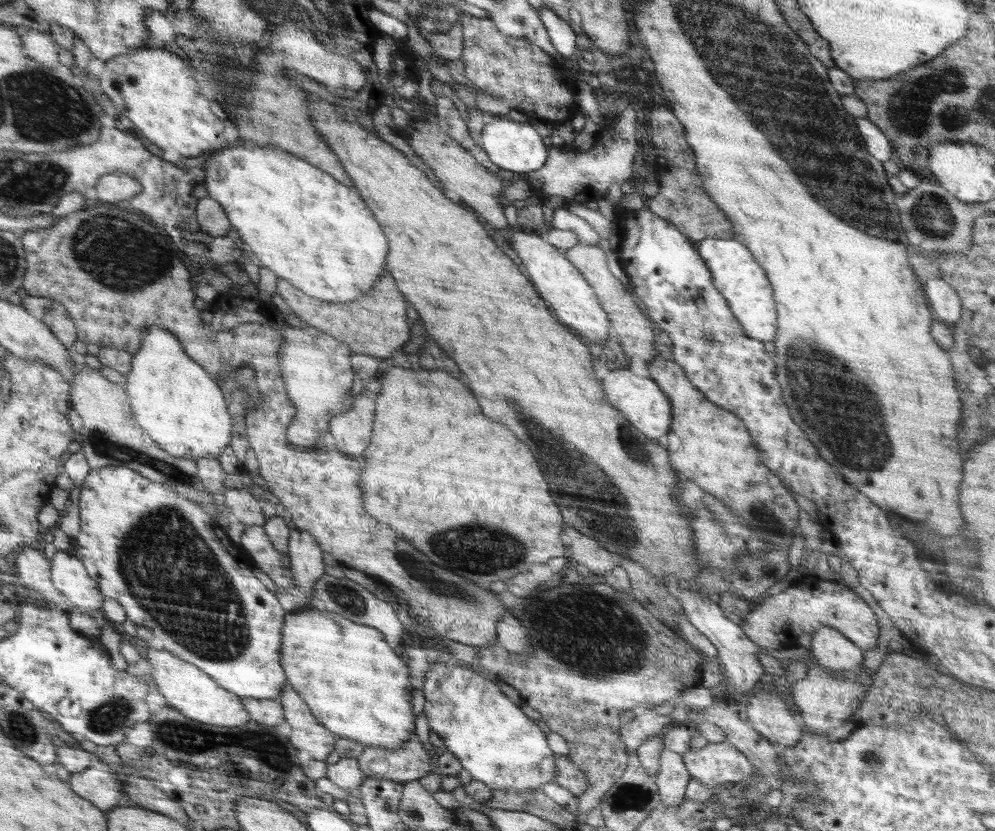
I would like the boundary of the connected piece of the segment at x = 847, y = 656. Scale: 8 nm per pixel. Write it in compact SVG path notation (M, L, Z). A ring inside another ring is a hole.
M829 626L819 628L812 634L811 643L811 652L815 657L815 664L826 668L834 676L847 671L857 670L863 664L864 651L835 628L830 628Z

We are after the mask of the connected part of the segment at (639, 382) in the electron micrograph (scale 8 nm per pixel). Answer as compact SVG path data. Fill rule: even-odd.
M629 368L618 369L616 372L610 372L604 378L602 388L610 404L614 404L614 408L618 408L624 414L626 420L629 420L631 425L638 429L639 434L655 440L668 434L672 420L671 402L651 378L637 376Z

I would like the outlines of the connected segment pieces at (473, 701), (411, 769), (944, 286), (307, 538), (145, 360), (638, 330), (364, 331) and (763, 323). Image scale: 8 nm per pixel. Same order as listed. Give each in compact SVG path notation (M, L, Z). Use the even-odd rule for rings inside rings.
M438 658L430 663L422 692L425 698L423 713L431 732L441 736L447 750L458 758L464 770L468 770L474 779L482 781L492 791L506 789L517 792L538 789L547 782L555 782L557 770L554 757L557 755L546 743L546 734L518 705L510 701L510 697L502 693L495 682L485 679L480 669L458 666L450 658Z
M414 734L397 749L380 750L380 748L374 748L372 750L371 748L367 748L362 755L357 757L357 761L359 762L360 770L366 777L387 778L388 780L395 780L401 783L418 780L428 772L437 771L438 773L441 773L437 770L436 764L433 764L433 762L430 764L428 753L426 753L427 751L422 745L423 743L421 743L419 738Z
M942 275L928 278L924 283L925 297L929 308L944 323L955 323L961 315L962 305L958 293L942 278Z
M295 529L289 533L288 556L294 587L279 590L277 600L286 612L296 612L302 606L313 607L315 582L325 573L322 550L308 532Z
M156 325L146 332L142 348L133 354L132 370L125 383L137 423L172 456L194 460L206 455L218 458L230 444L233 422L222 389L201 364L185 353L170 332Z
M580 243L572 248L560 249L560 251L583 274L586 282L594 289L601 307L608 313L613 335L618 338L623 351L630 357L639 356L646 362L659 356L659 346L654 341L654 334L657 333L655 325L649 317L642 313L622 283L610 273L606 263L606 252L598 245Z
M390 276L380 278L374 284L372 292L366 292L366 296L349 303L330 304L330 302L308 296L283 278L277 280L276 292L296 316L299 316L306 324L314 326L318 331L331 335L337 341L342 341L352 353L357 352L383 359L402 350L408 340L408 334L410 334L410 326L406 318L408 302L404 300L402 292L396 288L396 282Z
M711 237L695 245L700 258L713 276L713 285L721 292L730 310L742 324L746 336L762 342L774 340L776 304L772 300L772 286L766 280L764 270L756 264L750 250L733 238L724 240Z

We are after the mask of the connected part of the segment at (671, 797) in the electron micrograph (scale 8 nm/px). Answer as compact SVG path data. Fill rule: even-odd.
M662 749L659 758L659 771L654 776L661 802L667 807L677 807L685 799L685 790L690 782L681 754L672 749Z

